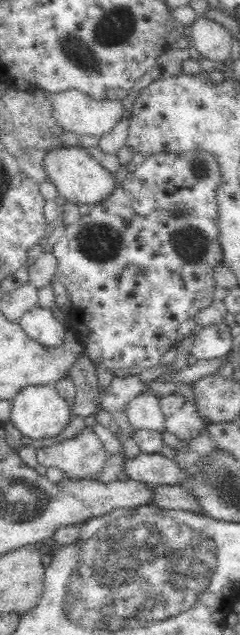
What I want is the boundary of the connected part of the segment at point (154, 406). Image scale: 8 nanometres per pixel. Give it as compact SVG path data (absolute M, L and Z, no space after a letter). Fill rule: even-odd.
M143 392L130 401L125 414L134 431L137 429L159 433L166 431L165 419L160 409L160 399L157 396Z

